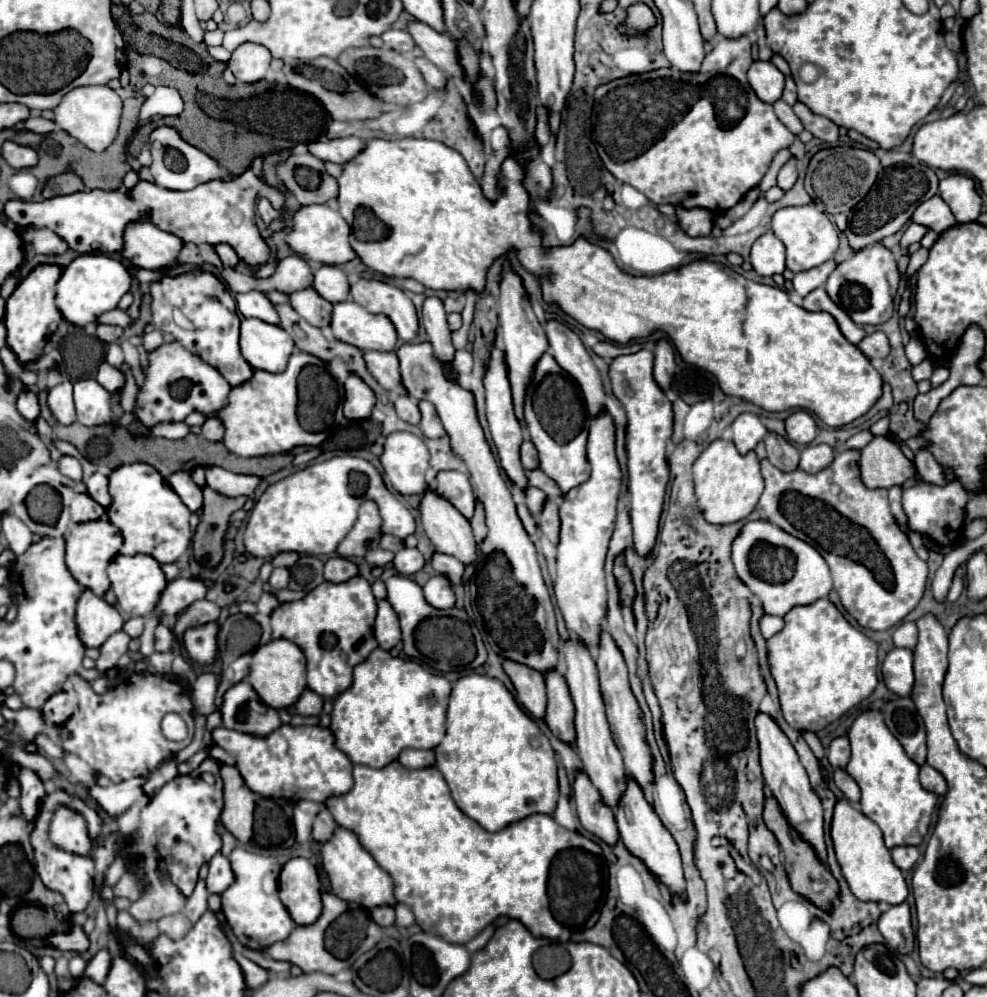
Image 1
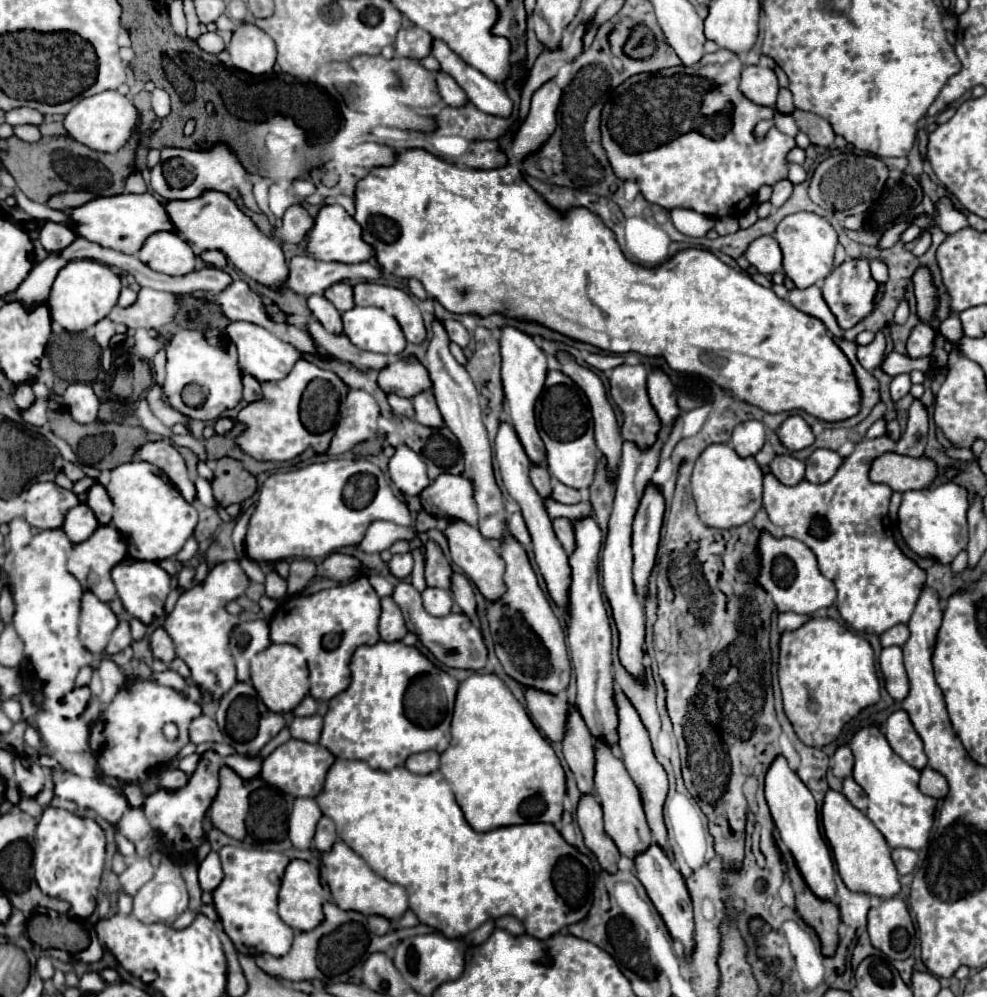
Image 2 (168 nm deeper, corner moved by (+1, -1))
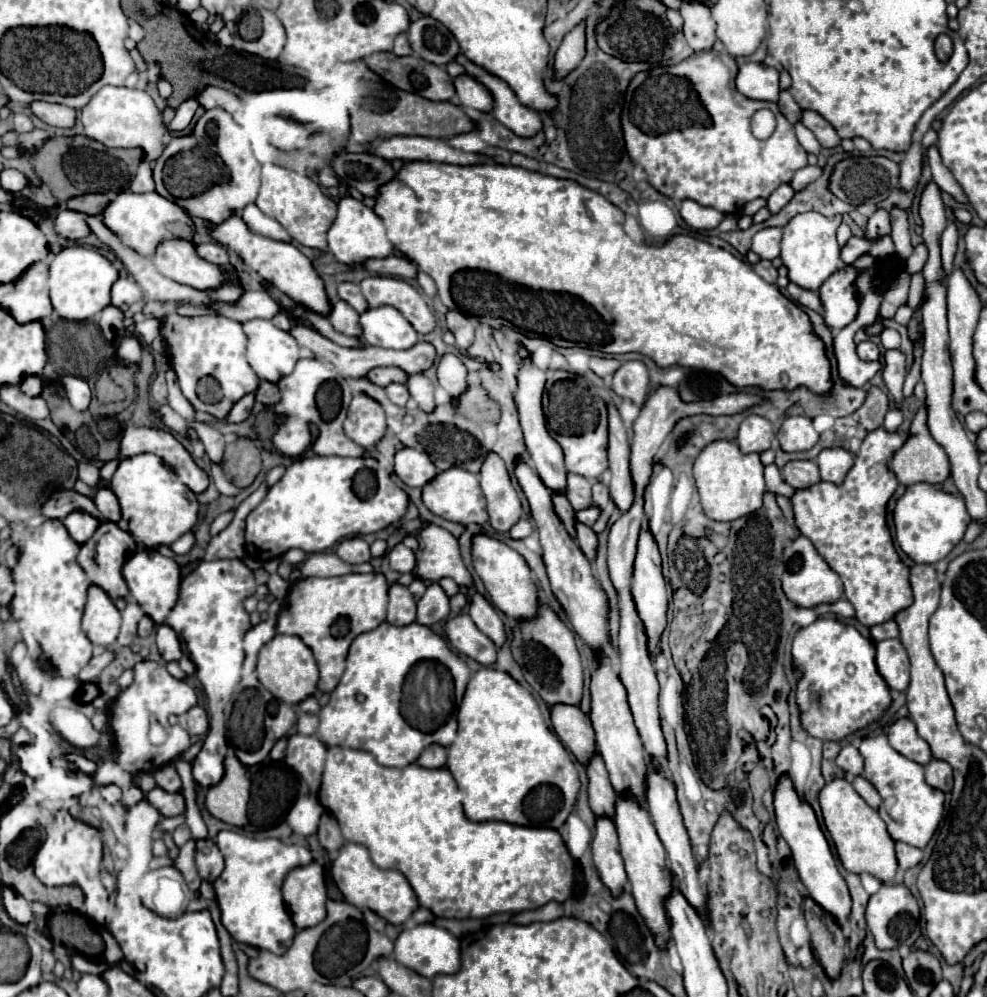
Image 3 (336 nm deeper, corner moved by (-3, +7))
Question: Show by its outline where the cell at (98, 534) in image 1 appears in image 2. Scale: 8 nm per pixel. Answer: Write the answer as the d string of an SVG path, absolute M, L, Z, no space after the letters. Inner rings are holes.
M101 524L87 540L83 540L83 542L79 542L79 544L73 546L73 552L69 556L67 568L79 580L79 584L83 586L83 590L93 592L101 602L111 602L117 596L115 584L111 580L111 568L115 564L119 564L125 556L127 556L127 544L123 542L123 538L117 532L117 528Z

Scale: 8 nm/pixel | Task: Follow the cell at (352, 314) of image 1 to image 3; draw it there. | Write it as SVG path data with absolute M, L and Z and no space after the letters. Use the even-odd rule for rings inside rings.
M369 308L361 314L363 338L371 346L409 350L419 342L419 334L395 308Z

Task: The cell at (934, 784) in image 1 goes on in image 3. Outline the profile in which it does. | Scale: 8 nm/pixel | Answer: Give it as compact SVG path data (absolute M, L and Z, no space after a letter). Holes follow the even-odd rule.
M931 760L925 766L925 780L933 788L949 792L953 788L953 768L945 760Z

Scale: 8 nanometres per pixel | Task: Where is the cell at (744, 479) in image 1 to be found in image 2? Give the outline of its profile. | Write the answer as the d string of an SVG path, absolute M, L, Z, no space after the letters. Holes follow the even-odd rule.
M711 444L695 462L691 490L699 518L711 528L733 528L749 522L761 508L763 472L753 456L739 458L729 444Z

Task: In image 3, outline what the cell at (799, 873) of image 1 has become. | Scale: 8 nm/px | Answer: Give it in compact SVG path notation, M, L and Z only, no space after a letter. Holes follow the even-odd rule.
M805 898L803 910L807 928L811 932L815 956L819 958L819 964L823 966L827 978L835 980L839 978L845 960L845 936L837 922L827 912L823 912L811 898Z

